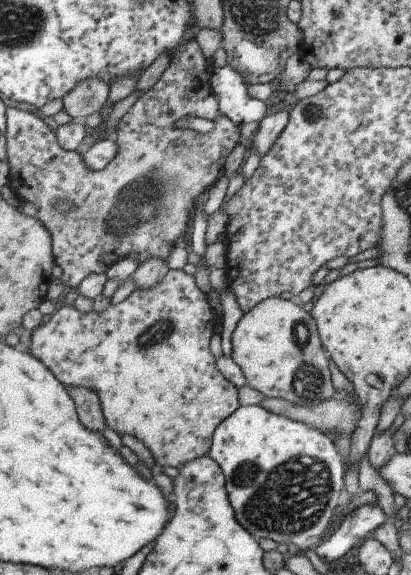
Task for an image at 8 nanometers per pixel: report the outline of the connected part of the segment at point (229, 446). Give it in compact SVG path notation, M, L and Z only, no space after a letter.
M245 406L240 407L229 419L226 419L221 426L218 427L216 434L213 436L213 447L209 455L217 461L220 468L224 471L227 478L227 491L229 492L230 502L233 504L234 510L237 512L238 522L248 531L252 532L259 540L260 538L269 538L278 543L292 543L296 547L304 548L306 557L313 559L315 552L320 545L321 536L325 533L331 518L334 516L334 511L338 507L338 499L340 493L345 486L345 476L347 475L344 457L340 449L336 445L334 439L326 435L324 432L317 431L315 428L310 428L303 422L289 419L281 414L273 413L263 406Z

